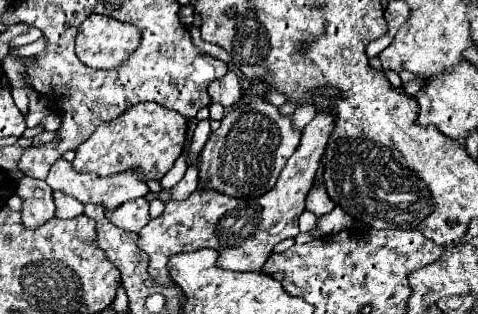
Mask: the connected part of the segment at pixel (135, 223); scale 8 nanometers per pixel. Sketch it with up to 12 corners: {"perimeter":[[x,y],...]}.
{"perimeter":[[145,197],[107,213],[119,229],[139,233],[151,221]]}

